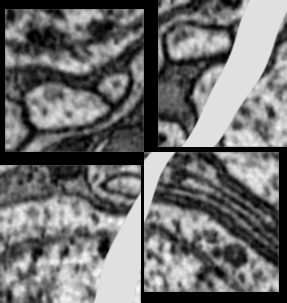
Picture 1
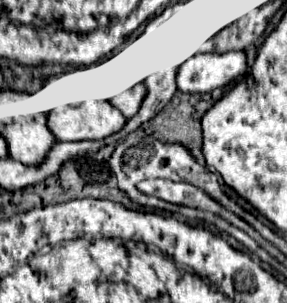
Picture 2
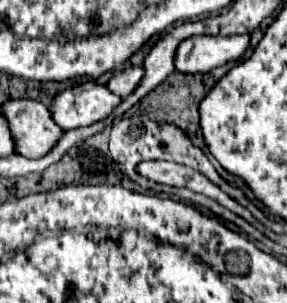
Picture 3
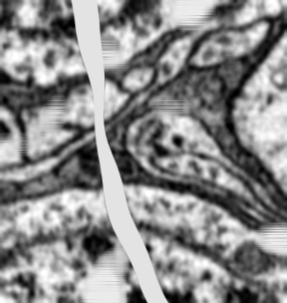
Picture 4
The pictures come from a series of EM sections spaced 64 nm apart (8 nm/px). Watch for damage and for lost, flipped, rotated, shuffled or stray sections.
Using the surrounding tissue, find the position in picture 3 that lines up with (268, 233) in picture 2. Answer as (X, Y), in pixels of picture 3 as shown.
(263, 220)

